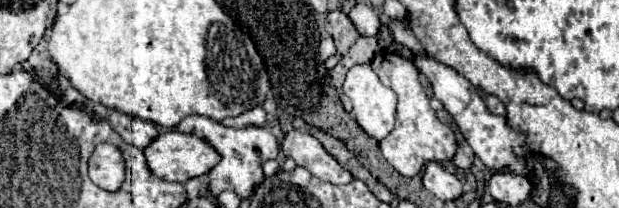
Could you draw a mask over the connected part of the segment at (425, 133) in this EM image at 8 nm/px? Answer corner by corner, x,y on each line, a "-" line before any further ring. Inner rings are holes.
378,53
372,59
372,69
378,75
378,79
394,89
398,95
398,109
396,109
396,125
394,131
380,141
380,149
384,159
404,177
414,177
426,167
426,163
446,163
452,161
456,147
456,137
444,123
438,121
434,109
430,107
430,101
426,97
426,91
418,79
418,69
410,59
404,59
396,53

